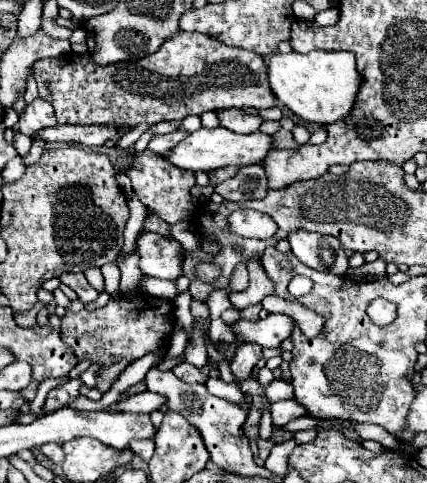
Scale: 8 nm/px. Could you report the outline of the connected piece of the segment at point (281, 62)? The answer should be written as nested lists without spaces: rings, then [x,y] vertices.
[[[313,50],[309,54],[277,52],[269,60],[267,74],[271,90],[283,106],[287,106],[295,116],[323,126],[343,120],[351,112],[359,88],[359,74],[355,70],[353,52],[323,52],[323,50]]]

